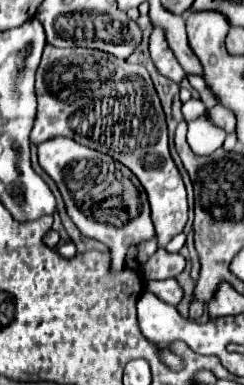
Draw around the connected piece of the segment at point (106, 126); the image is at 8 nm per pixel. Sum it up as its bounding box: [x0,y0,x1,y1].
[30,47,188,247]

